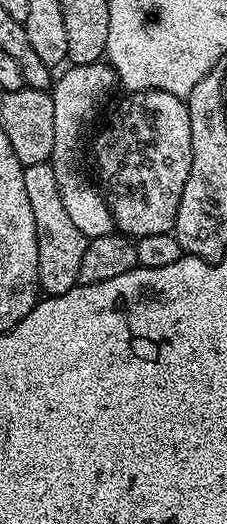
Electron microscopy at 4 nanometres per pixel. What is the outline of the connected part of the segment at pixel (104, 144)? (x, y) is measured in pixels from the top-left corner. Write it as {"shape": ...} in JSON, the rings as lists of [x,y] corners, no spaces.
{"shape":[[[153,89],[124,95],[112,118],[101,127],[92,157],[100,176],[99,188],[119,232],[133,239],[172,233],[192,162],[187,100]]]}

